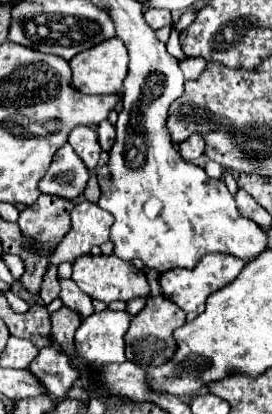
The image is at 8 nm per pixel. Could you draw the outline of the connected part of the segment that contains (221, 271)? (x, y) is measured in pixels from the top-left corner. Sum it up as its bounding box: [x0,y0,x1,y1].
[159,254,245,314]

